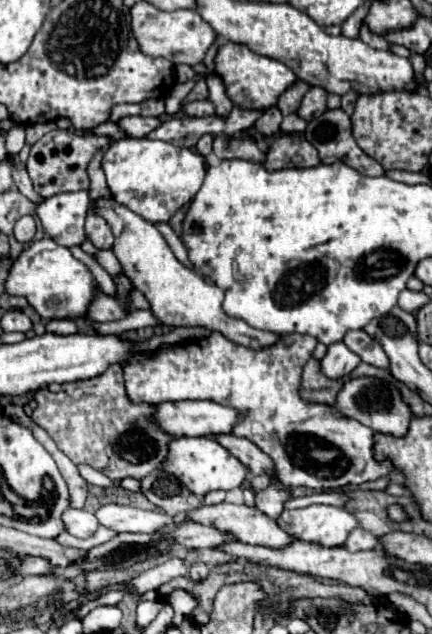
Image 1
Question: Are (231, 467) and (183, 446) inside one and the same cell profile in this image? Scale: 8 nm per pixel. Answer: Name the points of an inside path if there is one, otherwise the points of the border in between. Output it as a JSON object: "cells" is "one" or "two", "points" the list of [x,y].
{"cells":"one","points":[[186,447]]}

